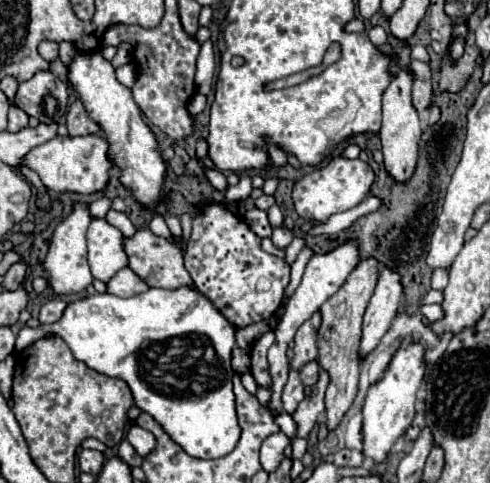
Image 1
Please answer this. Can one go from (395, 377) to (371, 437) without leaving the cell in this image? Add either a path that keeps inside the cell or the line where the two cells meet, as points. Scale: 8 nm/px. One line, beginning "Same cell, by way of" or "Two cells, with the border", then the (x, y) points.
Same cell, by way of (373, 407)

